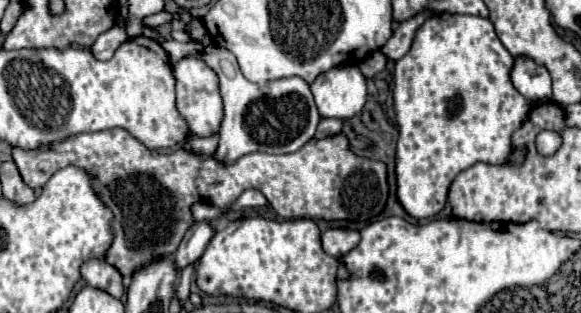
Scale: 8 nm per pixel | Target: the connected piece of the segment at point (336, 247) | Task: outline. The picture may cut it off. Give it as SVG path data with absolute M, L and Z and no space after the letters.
M326 229L320 235L322 249L332 257L344 255L352 247L356 247L358 241L360 241L360 233L356 229Z

